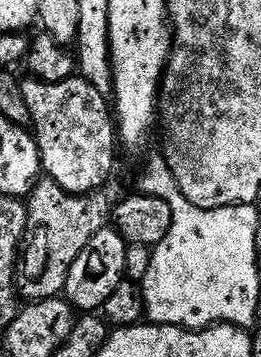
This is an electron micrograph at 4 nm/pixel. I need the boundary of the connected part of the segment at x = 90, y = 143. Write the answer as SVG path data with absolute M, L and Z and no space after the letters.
M75 74L64 82L44 82L33 78L21 81L24 100L31 111L32 132L38 141L38 152L42 155L42 171L64 190L77 196L88 196L105 189L114 172L116 145L116 120L112 115L112 104L96 86Z

